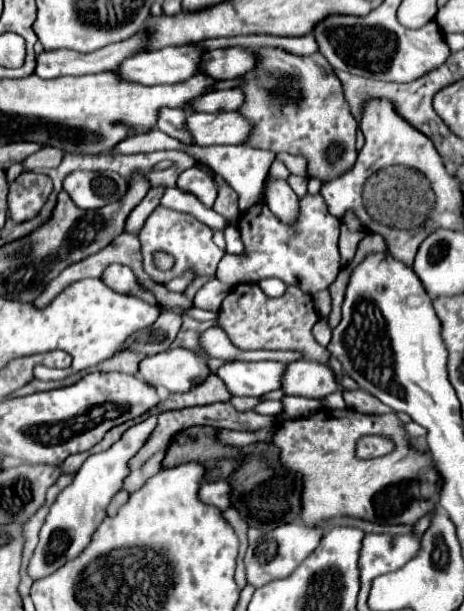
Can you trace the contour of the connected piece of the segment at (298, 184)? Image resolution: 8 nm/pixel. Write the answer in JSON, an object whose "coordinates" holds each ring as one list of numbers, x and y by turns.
{"coordinates":[[290,175,288,177,288,185,294,189,294,193,298,197,304,197,306,195,306,183,308,183,306,177,296,177,296,175]]}

